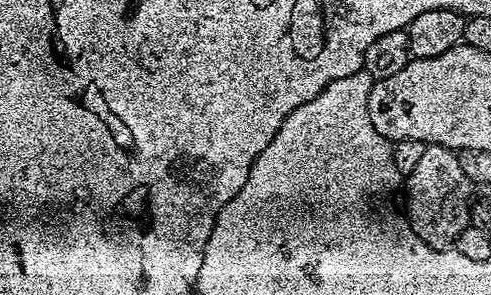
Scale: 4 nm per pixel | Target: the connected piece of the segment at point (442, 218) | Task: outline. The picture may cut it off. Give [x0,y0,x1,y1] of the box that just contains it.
[404,145,472,247]

